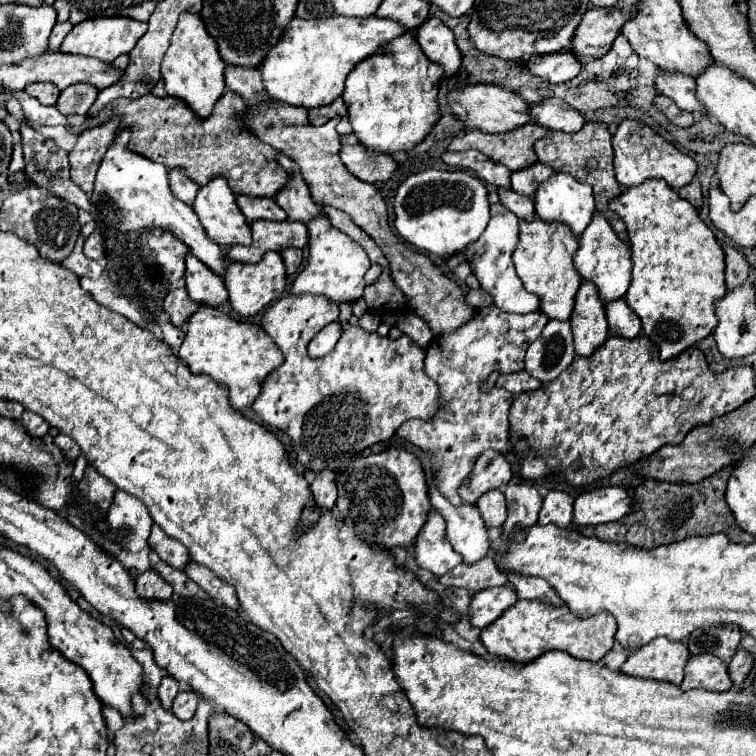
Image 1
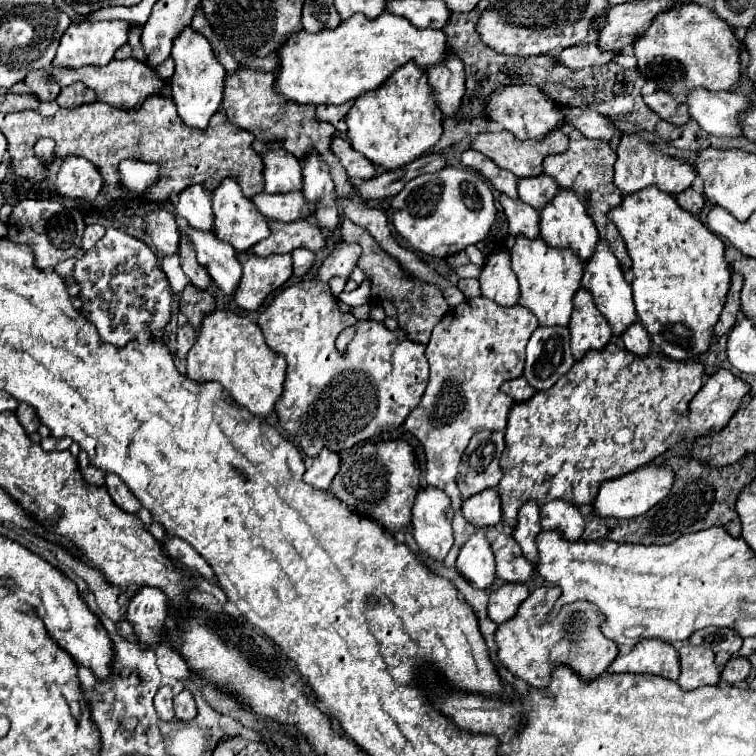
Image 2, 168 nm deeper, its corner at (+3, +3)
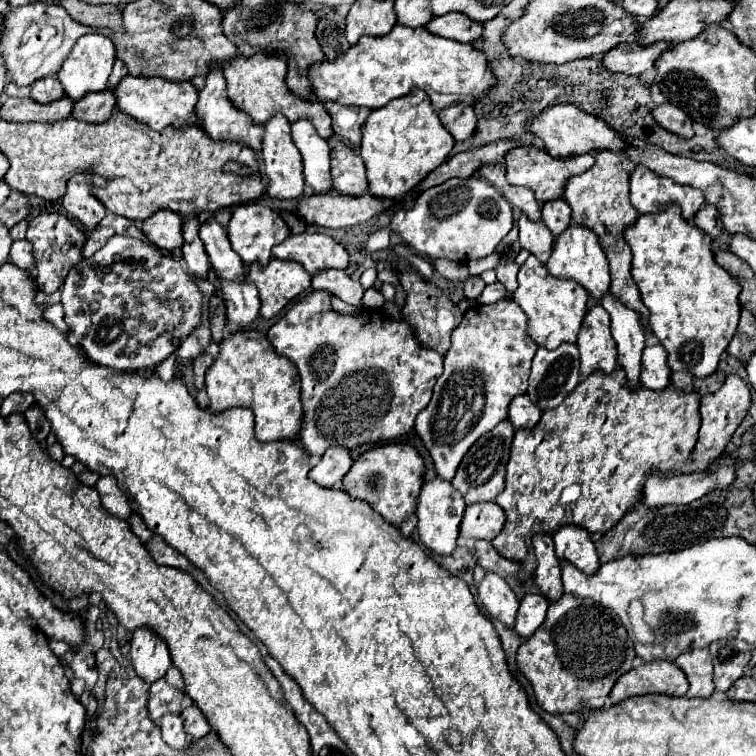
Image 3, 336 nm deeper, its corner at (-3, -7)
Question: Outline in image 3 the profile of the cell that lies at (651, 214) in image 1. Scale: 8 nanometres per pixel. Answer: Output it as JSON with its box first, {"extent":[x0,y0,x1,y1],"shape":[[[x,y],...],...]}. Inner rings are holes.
{"extent":[624,206,740,378],"shape":[[[666,206],[658,214],[638,216],[638,220],[624,230],[624,240],[634,254],[632,278],[640,288],[644,306],[650,310],[648,326],[668,352],[668,368],[672,372],[690,372],[696,378],[710,376],[718,366],[720,354],[726,350],[730,338],[734,336],[740,318],[740,284],[736,278],[724,272],[722,266],[716,264],[712,238],[708,238],[708,234],[704,234],[698,226],[684,220],[678,206]]]}

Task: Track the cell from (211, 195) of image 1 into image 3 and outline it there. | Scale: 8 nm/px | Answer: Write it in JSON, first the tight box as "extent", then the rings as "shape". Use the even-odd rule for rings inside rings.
{"extent":[226,204,290,264],"shape":[[[246,204],[246,206],[234,208],[226,230],[228,230],[228,238],[230,238],[234,252],[242,258],[244,264],[252,264],[252,262],[268,264],[272,258],[270,250],[290,236],[290,230],[288,230],[286,222],[282,220],[282,216],[262,204]]]}

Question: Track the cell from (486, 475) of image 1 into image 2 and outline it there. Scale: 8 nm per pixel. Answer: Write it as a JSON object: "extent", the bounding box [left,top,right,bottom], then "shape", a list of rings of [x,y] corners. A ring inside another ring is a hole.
{"extent":[456,430,504,498],"shape":[[[482,430],[474,434],[462,456],[456,478],[462,498],[470,498],[486,488],[498,486],[502,478],[500,470],[502,450],[504,450],[504,432]]]}

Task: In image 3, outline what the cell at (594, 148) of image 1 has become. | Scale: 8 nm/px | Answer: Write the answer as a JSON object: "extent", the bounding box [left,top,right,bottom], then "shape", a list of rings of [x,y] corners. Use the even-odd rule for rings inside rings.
{"extent":[562,150,648,328],"shape":[[[600,150],[600,152],[594,152],[594,158],[596,158],[596,164],[590,170],[568,178],[562,196],[572,208],[572,222],[586,226],[598,234],[600,244],[610,260],[610,274],[612,274],[610,290],[612,290],[612,294],[618,296],[628,308],[636,310],[640,314],[642,324],[648,328],[648,310],[642,304],[640,292],[638,292],[636,284],[632,282],[632,274],[630,274],[632,252],[622,236],[622,230],[626,226],[634,224],[634,220],[638,218],[638,212],[632,208],[632,204],[628,200],[628,172],[624,170],[622,158],[618,152]]]}

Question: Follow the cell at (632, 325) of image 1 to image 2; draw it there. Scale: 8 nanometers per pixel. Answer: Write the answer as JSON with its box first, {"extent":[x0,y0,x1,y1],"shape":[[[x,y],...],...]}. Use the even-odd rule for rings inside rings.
{"extent":[622,322,650,356],"shape":[[[640,322],[632,324],[630,330],[626,330],[622,334],[622,342],[624,342],[624,348],[636,356],[648,356],[650,354],[650,338],[648,338],[646,328]]]}

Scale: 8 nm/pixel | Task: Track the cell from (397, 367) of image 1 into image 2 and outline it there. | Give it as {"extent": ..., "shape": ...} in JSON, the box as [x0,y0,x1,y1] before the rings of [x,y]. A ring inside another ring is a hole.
{"extent":[258,280,428,458],"shape":[[[308,280],[284,288],[260,314],[258,326],[266,338],[266,344],[288,360],[288,374],[284,392],[276,404],[276,414],[282,428],[294,434],[302,452],[310,458],[314,458],[322,448],[342,452],[358,442],[370,440],[380,432],[396,430],[420,404],[428,380],[428,360],[424,356],[426,346],[410,342],[400,328],[392,332],[382,322],[356,320],[350,312],[340,312],[338,302],[326,282]],[[350,326],[356,328],[356,334],[350,340],[348,354],[342,356],[334,342],[338,334]]]}

